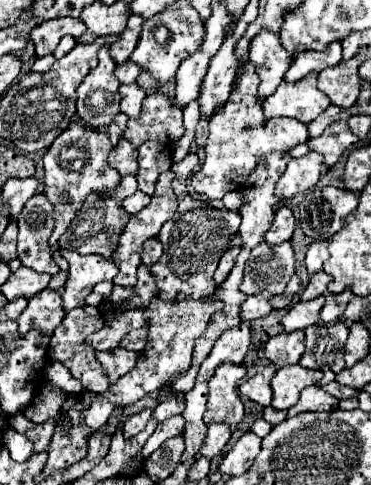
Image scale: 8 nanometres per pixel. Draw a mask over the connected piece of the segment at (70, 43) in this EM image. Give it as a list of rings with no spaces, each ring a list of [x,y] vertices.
[[[63,36],[61,42],[59,42],[59,46],[55,48],[53,56],[55,56],[55,58],[63,58],[65,54],[69,54],[69,52],[73,50],[73,46],[75,46],[75,38],[71,38],[71,36]]]

